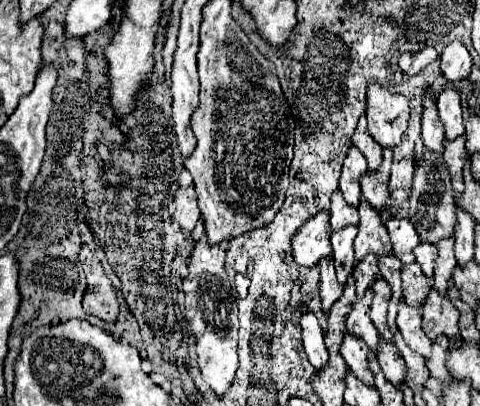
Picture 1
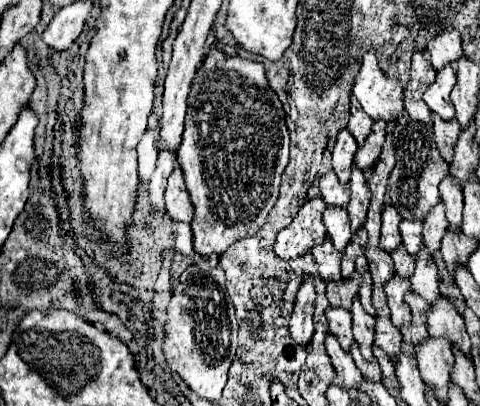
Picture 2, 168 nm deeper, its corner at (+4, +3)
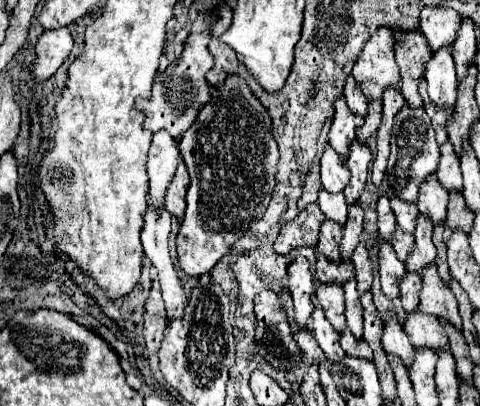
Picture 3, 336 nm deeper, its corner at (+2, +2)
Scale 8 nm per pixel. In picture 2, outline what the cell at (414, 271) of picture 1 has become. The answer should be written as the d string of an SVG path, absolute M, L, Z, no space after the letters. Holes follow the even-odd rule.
M402 244L390 256L396 264L396 274L402 276L404 280L408 280L414 274L414 256L410 256Z

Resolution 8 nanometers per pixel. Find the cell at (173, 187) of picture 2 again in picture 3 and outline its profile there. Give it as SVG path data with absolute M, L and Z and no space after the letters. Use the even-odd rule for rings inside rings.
M180 161L178 169L176 169L176 175L166 191L166 209L170 215L182 219L184 217L184 209L186 209L186 191L188 191L188 185L190 185L190 177L188 177L188 171L186 171L186 165L184 161Z

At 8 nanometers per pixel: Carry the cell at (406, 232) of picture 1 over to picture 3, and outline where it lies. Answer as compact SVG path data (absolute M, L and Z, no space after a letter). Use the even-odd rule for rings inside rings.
M380 195L378 203L376 203L376 213L378 213L378 237L390 239L396 229L396 221L394 221L394 213L392 213L392 207L390 207L386 195Z

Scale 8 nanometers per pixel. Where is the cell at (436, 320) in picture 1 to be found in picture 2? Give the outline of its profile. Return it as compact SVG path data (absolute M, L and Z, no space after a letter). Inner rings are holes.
M422 248L416 256L416 272L414 276L410 278L410 284L412 284L412 290L426 298L430 304L434 304L440 296L440 290L438 290L438 276L436 276L436 264L432 260L432 256L426 252L426 248Z

